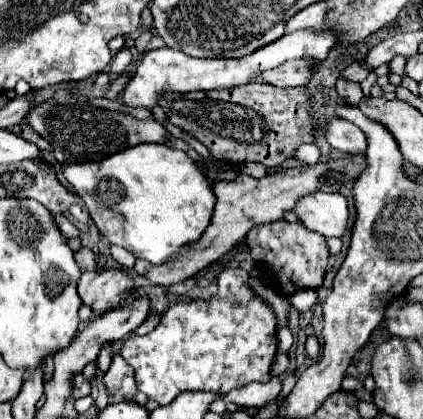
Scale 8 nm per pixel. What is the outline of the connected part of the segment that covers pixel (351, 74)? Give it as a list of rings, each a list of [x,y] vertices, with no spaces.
[[[359,60],[359,62],[353,62],[351,66],[347,66],[341,72],[341,76],[347,80],[353,80],[353,82],[363,82],[369,76],[369,68],[365,68],[365,64],[361,64],[361,60]]]

